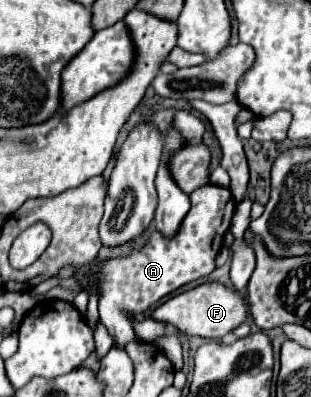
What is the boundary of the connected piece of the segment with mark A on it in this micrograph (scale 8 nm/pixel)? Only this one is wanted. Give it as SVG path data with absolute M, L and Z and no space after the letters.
M206 184L190 194L190 202L192 208L172 238L166 238L154 230L142 248L132 250L124 258L110 258L100 262L96 268L84 274L82 282L78 282L82 290L88 286L94 286L98 290L100 322L108 328L116 344L122 348L128 342L136 340L132 328L132 318L136 312L146 312L166 294L192 280L206 278L216 268L214 260L224 246L224 234L230 230L234 216L234 196L228 188Z

